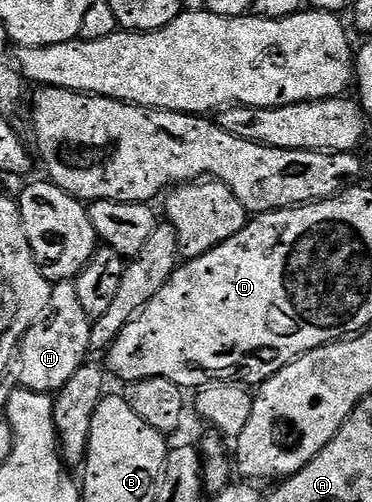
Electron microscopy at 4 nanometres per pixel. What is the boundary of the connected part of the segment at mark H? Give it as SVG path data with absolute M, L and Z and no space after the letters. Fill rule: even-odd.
M58 281L53 284L48 307L51 312L43 319L33 323L24 332L24 337L18 346L18 361L24 364L23 388L52 395L62 388L66 383L66 379L70 379L70 375L74 375L74 371L78 371L78 367L84 364L89 356L88 331L90 319L86 315L86 311L82 311L82 307L78 303L78 291L72 281Z

